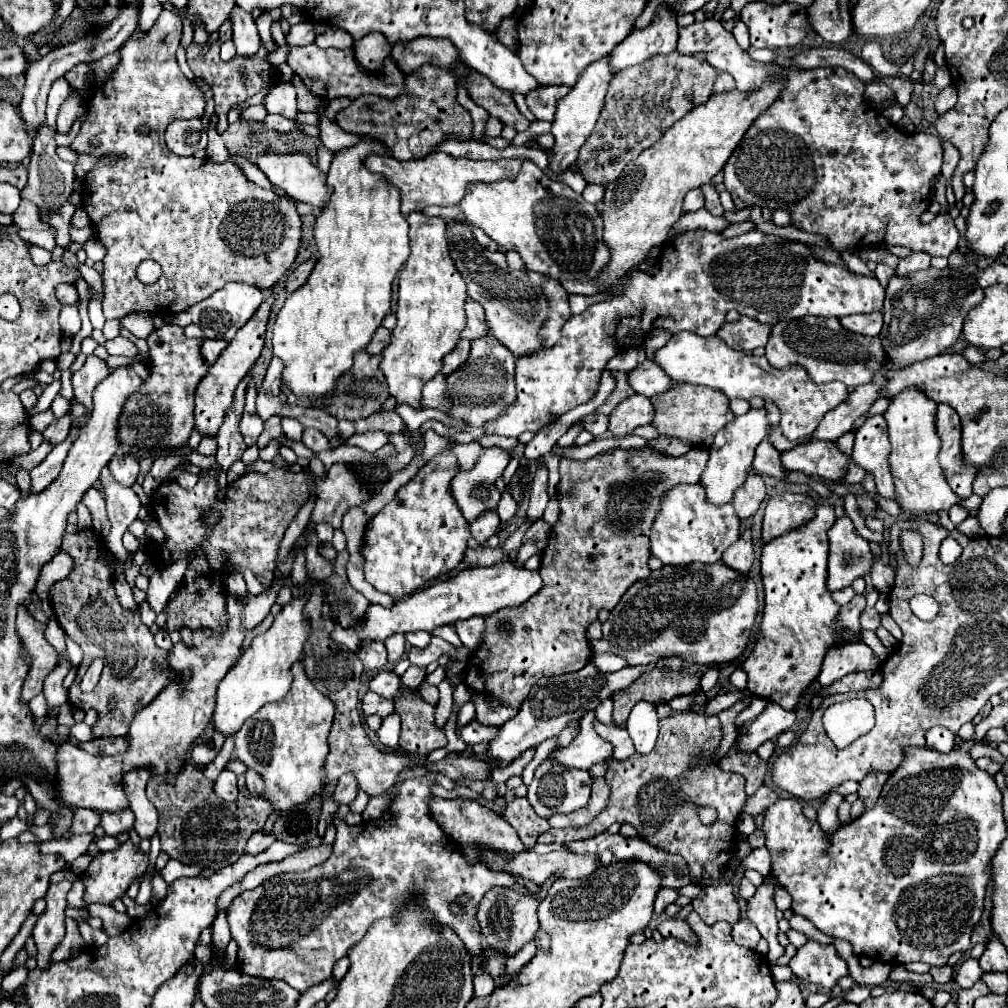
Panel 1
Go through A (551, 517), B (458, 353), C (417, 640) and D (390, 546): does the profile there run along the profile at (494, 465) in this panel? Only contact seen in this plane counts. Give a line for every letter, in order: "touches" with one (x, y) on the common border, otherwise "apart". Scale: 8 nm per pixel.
A: apart
B: apart
C: apart
D: touches (456, 501)

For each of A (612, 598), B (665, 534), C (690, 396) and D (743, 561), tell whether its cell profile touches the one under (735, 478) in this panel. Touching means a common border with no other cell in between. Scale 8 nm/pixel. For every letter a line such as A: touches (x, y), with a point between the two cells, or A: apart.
A: touches (704, 466)
B: touches (708, 498)
C: touches (719, 431)
D: apart

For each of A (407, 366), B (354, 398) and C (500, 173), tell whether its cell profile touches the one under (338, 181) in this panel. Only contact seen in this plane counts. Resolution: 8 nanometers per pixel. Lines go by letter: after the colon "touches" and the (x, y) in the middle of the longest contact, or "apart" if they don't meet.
A: touches (409, 243)
B: touches (338, 376)
C: touches (386, 179)

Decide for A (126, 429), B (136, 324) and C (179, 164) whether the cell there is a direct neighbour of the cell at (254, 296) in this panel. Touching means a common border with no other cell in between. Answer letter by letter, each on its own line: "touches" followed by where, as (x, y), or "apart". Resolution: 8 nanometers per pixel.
A: touches (177, 324)
B: apart
C: touches (217, 291)

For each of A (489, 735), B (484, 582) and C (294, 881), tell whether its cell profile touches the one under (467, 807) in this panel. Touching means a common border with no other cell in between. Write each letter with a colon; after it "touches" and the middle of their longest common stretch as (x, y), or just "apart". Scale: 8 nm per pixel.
A: apart
B: apart
C: touches (439, 825)

